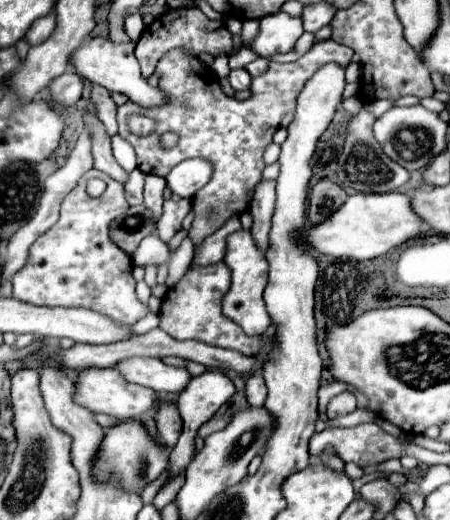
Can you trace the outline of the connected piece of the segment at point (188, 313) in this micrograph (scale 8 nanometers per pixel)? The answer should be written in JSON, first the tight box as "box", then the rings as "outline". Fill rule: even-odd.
{"box":[159,263,271,355],"outline":[[[223,263],[209,265],[207,269],[189,269],[185,277],[175,285],[175,289],[171,289],[171,293],[163,297],[161,311],[159,311],[161,317],[159,327],[165,333],[169,333],[173,339],[195,339],[207,345],[233,349],[243,355],[257,355],[259,351],[267,353],[271,349],[271,341],[263,345],[261,337],[247,337],[241,329],[237,329],[233,321],[223,317],[221,299],[223,293],[227,293],[229,285],[231,285],[229,269]]]}

